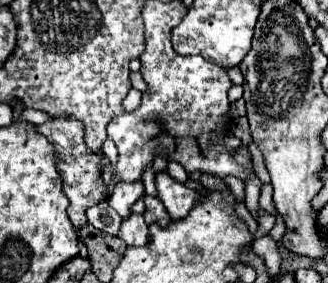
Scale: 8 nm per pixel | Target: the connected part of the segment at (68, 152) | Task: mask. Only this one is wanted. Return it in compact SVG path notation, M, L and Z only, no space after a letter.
M49 119L45 125L37 127L39 133L43 133L49 143L53 143L55 153L57 153L57 167L63 175L63 191L69 197L71 205L67 207L69 219L73 221L75 229L83 227L87 223L85 219L85 211L91 205L97 205L99 201L107 199L107 187L101 181L101 161L99 157L87 149L85 141L83 141L83 125L75 119Z

